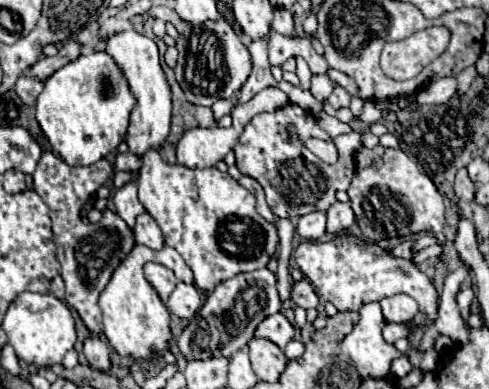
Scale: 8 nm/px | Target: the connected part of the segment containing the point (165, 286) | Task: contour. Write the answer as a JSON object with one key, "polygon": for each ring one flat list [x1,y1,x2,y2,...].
{"polygon":[[147,263,143,267,143,271,145,271,145,279,153,285,157,295,165,303,169,299,171,291,175,289,175,285,177,285,177,277,173,275,173,271,163,267,163,265,157,265,157,263]]}

